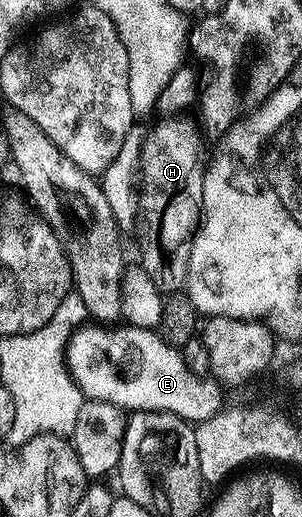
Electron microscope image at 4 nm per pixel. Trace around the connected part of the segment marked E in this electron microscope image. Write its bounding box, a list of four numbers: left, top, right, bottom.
[68,326,223,425]

